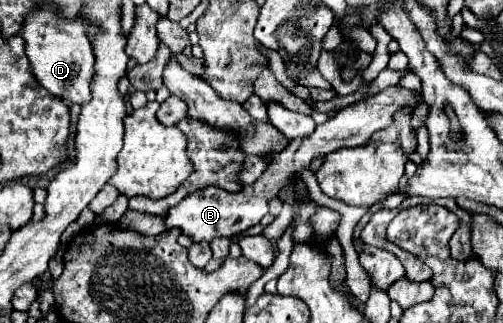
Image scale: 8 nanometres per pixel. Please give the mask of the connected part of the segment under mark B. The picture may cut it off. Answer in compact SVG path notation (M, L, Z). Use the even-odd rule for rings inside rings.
M392 85L372 97L366 97L358 103L338 109L336 115L330 117L324 125L316 125L316 131L312 135L302 137L302 139L292 139L288 147L280 151L278 157L272 159L272 163L268 165L268 169L256 183L242 187L238 193L230 193L222 187L204 187L188 195L186 199L182 199L176 207L172 207L166 213L166 229L178 227L186 235L190 235L194 241L208 241L208 243L214 237L232 237L236 233L246 231L248 227L260 223L260 219L268 213L268 201L278 197L280 189L288 187L296 177L300 177L302 169L308 169L314 157L326 157L328 153L336 149L356 147L356 145L366 143L376 131L392 125L396 113L400 113L402 109L410 109L410 113L414 113L420 101L422 101L422 95L418 91Z

